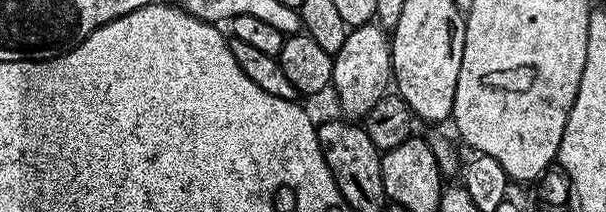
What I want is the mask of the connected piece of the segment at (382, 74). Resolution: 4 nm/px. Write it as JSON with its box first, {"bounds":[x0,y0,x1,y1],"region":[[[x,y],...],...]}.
{"bounds":[331,22,393,118],"region":[[[375,22],[350,29],[345,44],[333,59],[335,62],[331,75],[333,93],[335,92],[336,98],[339,99],[340,106],[348,112],[344,113],[351,118],[366,116],[381,97],[388,95],[393,84],[391,42],[388,33]]]}

